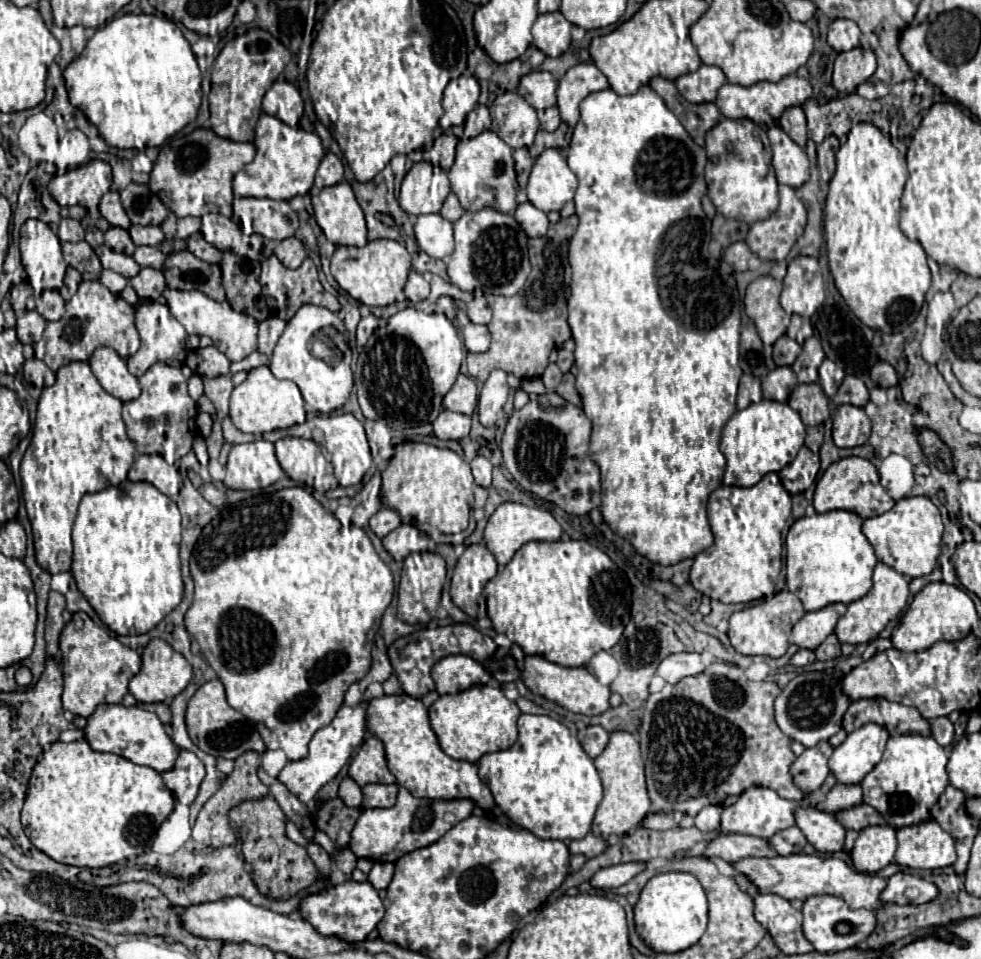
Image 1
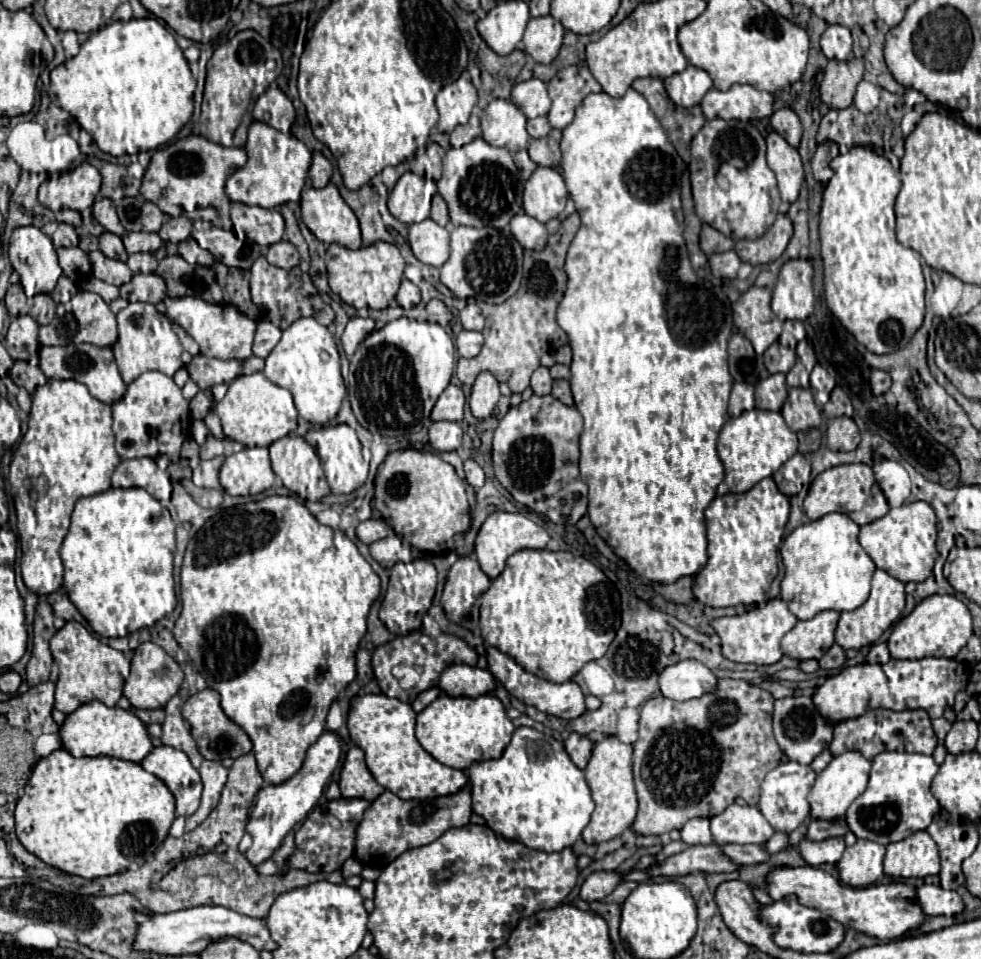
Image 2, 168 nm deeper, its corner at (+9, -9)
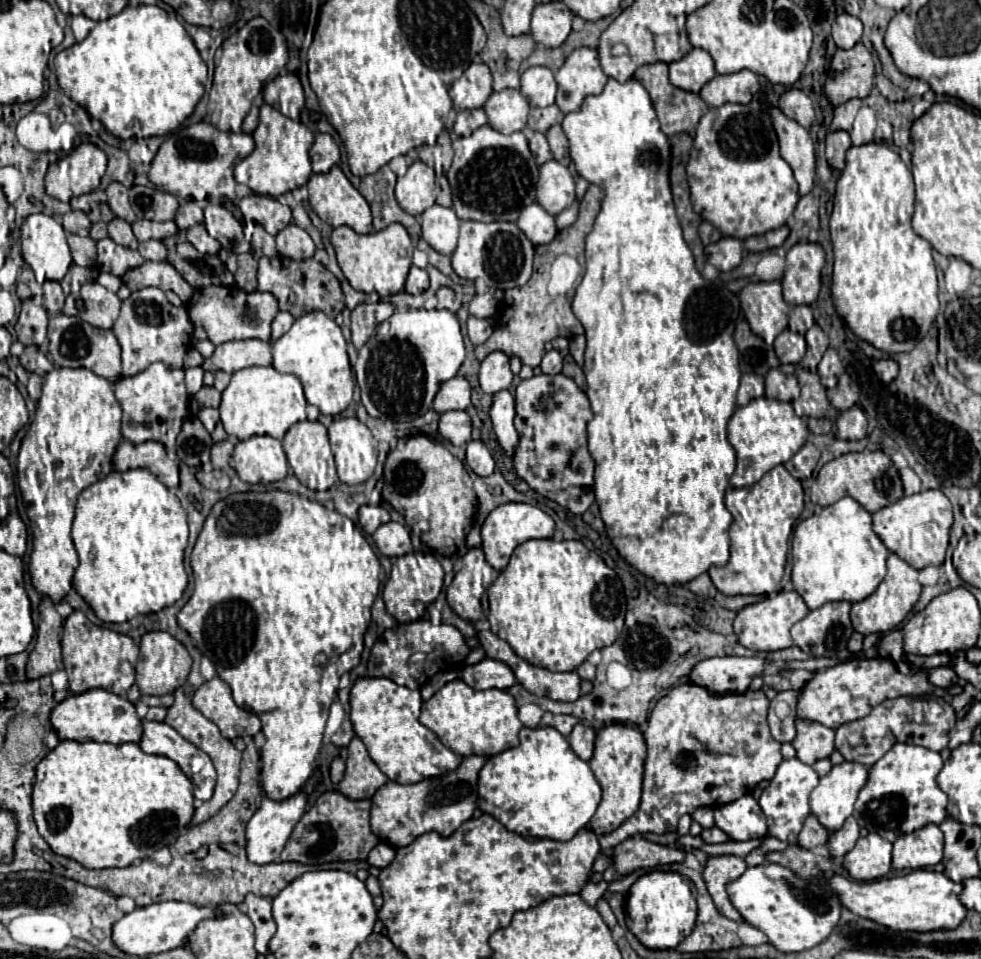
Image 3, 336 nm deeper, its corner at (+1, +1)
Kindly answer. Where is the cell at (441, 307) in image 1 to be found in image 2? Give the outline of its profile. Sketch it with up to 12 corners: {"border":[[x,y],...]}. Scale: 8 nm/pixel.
{"border":[[440,299],[426,305],[428,321],[446,327],[452,313]]}

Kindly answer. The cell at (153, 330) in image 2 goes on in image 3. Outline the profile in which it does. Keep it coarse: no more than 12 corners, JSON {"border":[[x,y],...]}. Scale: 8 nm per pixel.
{"border":[[156,287],[124,299],[112,331],[122,377],[182,367],[194,343],[184,307]]}

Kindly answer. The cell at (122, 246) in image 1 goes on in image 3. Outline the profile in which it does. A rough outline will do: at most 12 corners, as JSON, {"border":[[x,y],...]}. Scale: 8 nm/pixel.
{"border":[[118,217],[108,223],[110,239],[138,247],[132,227]]}

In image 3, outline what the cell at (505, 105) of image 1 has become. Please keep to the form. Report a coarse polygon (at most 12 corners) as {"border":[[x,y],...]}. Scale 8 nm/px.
{"border":[[518,89],[490,95],[492,129],[510,135],[526,127],[530,105]]}

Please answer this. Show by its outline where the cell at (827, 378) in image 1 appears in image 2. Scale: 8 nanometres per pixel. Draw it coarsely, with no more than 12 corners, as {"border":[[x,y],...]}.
{"border":[[822,365],[810,373],[816,403],[824,405],[834,389],[834,379]]}

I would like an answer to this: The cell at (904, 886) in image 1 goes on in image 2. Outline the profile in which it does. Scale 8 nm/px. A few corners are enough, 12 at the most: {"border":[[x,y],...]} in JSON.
{"border":[[918,887],[918,903],[928,915],[962,913],[958,891]]}

